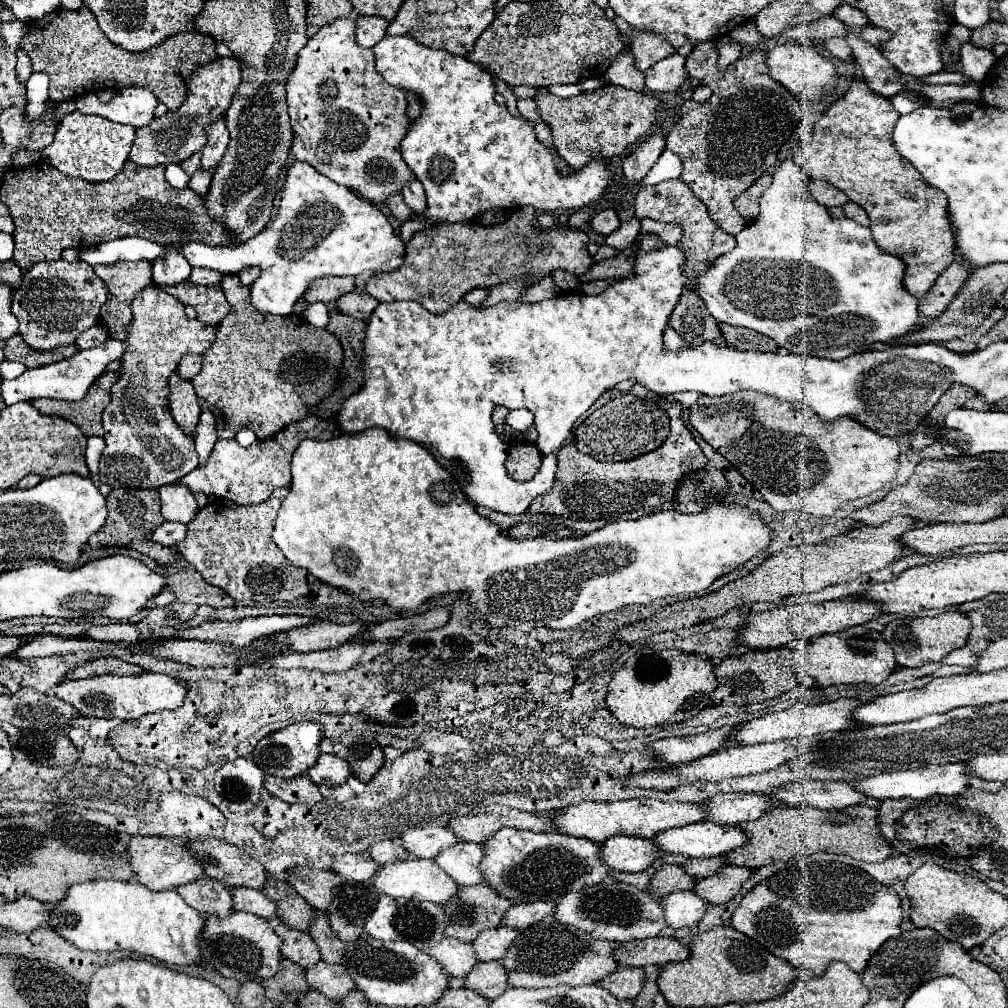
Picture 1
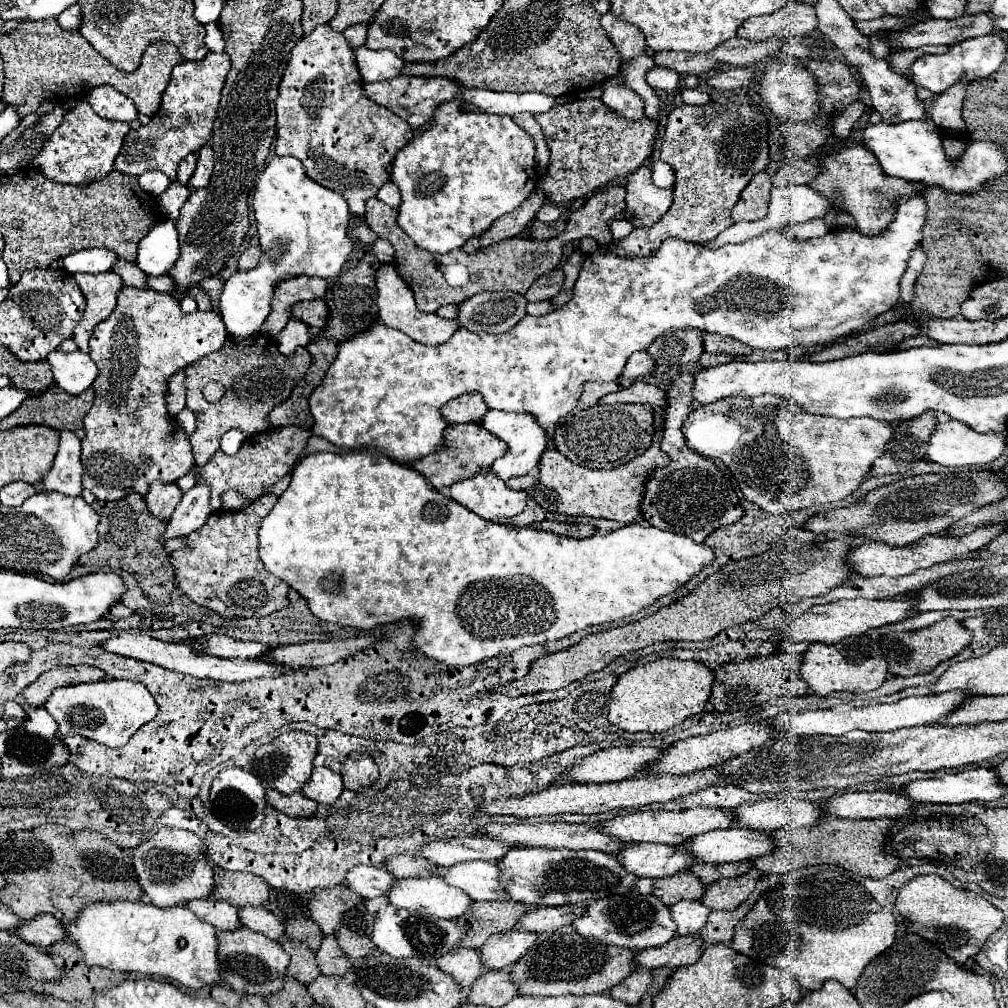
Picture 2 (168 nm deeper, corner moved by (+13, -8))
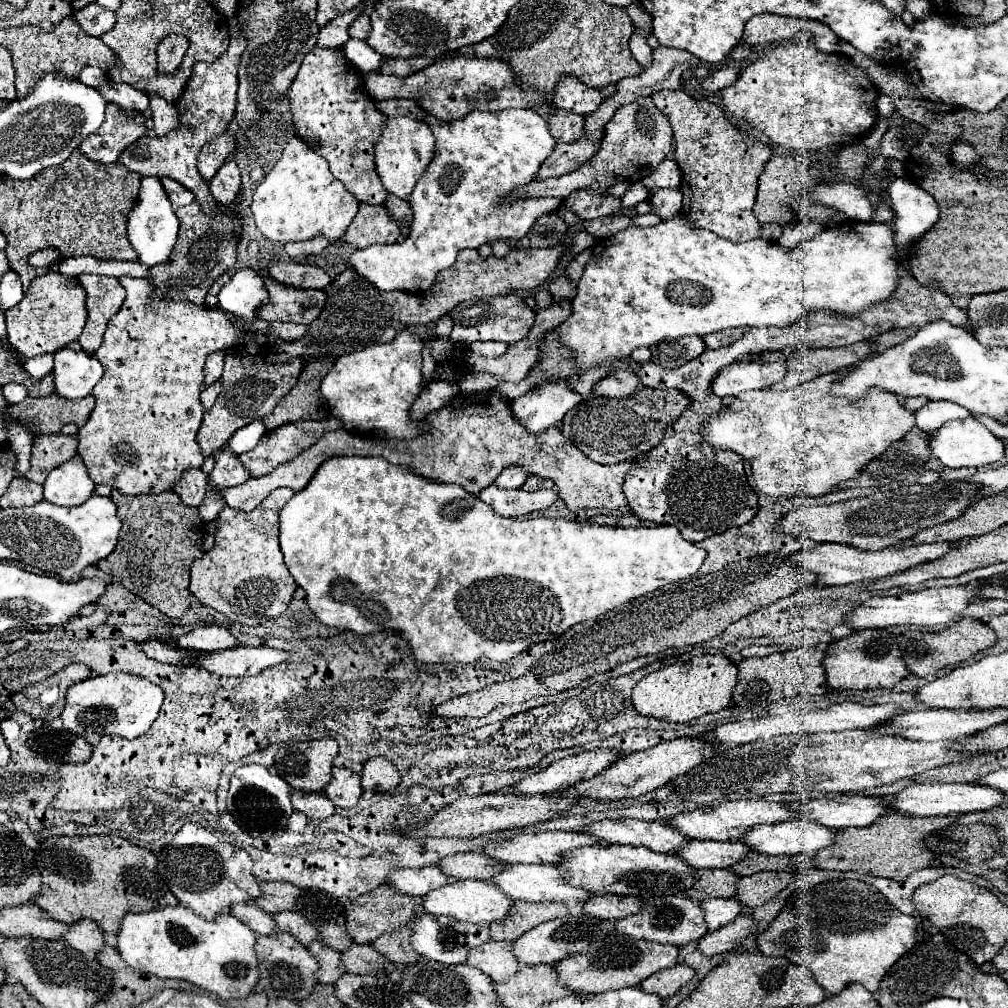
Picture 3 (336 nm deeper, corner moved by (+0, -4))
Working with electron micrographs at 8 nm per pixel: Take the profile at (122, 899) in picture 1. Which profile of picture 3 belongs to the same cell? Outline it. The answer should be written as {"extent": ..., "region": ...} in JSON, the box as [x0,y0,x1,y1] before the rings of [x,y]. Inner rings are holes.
{"extent":[117,905,259,999],"region":[[[171,905],[145,913],[127,913],[117,931],[117,951],[135,971],[161,979],[183,979],[221,999],[235,999],[247,997],[257,983],[259,963],[253,951],[255,939],[257,935],[229,913],[207,921],[183,905]]]}

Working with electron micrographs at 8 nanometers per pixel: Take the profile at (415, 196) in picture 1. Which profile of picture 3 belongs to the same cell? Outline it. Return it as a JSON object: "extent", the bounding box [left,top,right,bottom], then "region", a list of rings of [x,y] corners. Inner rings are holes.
{"extent":[375,117,435,199],"region":[[[389,117],[387,127],[383,129],[379,143],[375,145],[375,169],[385,189],[391,195],[407,199],[419,177],[425,173],[425,167],[433,157],[433,147],[435,147],[435,137],[427,123],[413,121],[409,117]]]}

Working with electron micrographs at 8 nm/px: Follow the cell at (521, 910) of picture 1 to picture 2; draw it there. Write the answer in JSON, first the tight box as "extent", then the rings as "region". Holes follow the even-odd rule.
{"extent":[518,905,586,933],"region":[[[562,905],[562,907],[540,907],[532,909],[522,921],[518,921],[518,927],[534,933],[554,933],[556,929],[570,925],[574,919],[582,917],[586,913],[584,905]]]}

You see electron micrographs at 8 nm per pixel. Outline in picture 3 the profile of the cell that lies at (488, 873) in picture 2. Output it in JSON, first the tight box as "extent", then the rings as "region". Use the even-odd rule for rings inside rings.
{"extent":[491,865,591,901],"region":[[[505,865],[491,879],[511,901],[585,901],[591,893],[563,881],[563,871],[551,865]]]}

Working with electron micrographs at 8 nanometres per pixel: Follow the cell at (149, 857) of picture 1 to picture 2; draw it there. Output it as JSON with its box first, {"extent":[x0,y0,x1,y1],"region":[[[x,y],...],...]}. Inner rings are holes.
{"extent":[132,827,214,907],"region":[[[162,827],[152,839],[138,845],[132,853],[138,883],[146,893],[146,901],[158,907],[186,905],[192,899],[208,899],[214,893],[214,869],[204,853],[204,841],[184,829]],[[168,853],[168,855],[166,855]],[[136,855],[164,855],[164,857],[136,857]]]}

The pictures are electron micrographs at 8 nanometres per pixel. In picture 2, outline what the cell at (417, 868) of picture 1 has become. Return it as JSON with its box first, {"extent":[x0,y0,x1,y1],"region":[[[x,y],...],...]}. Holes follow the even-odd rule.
{"extent":[388,877,474,919],"region":[[[442,877],[400,879],[388,893],[388,899],[398,909],[418,911],[440,919],[458,919],[474,903],[462,889],[442,881]]]}

